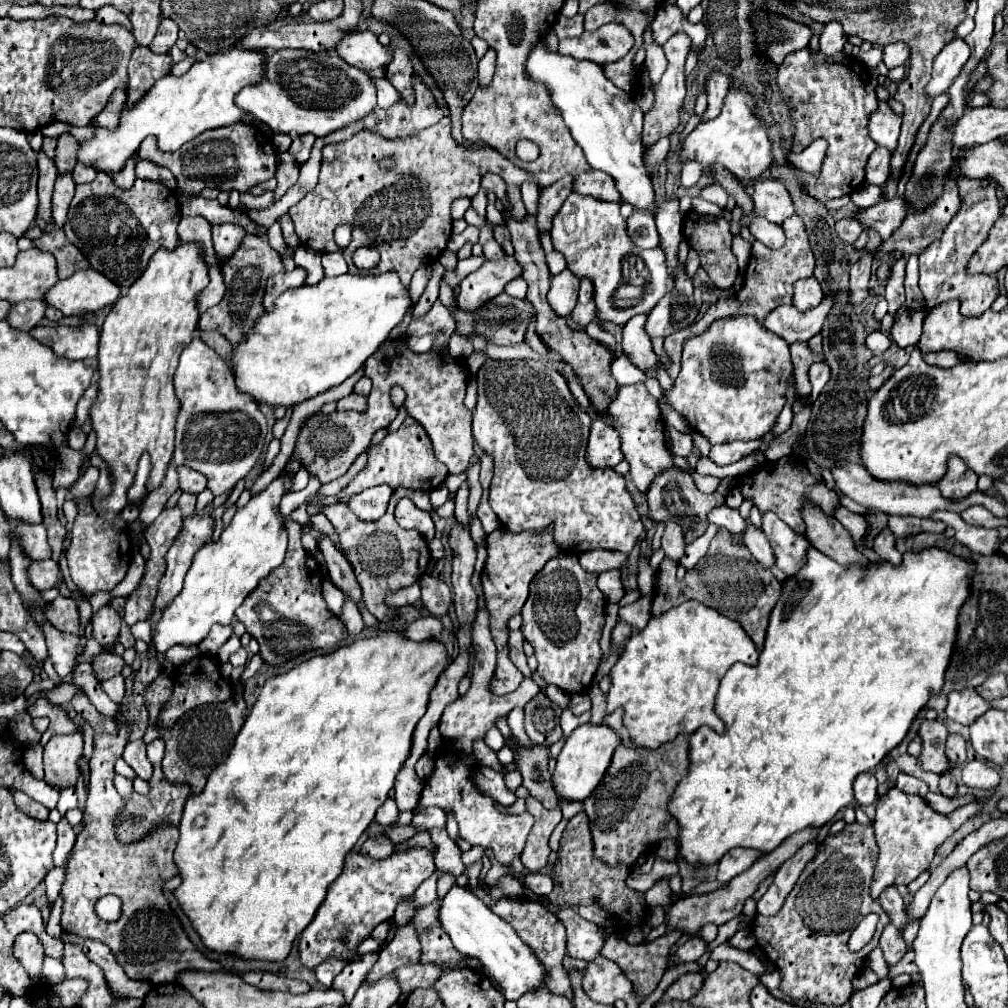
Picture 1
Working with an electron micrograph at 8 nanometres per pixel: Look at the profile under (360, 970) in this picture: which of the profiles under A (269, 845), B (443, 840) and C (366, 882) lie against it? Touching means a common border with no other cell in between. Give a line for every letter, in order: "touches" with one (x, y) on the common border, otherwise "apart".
A: apart
B: apart
C: touches (355, 960)

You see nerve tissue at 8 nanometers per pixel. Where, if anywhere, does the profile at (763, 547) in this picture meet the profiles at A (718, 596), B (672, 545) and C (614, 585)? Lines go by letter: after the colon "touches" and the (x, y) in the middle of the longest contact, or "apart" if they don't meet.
A: touches (756, 559)
B: apart
C: apart

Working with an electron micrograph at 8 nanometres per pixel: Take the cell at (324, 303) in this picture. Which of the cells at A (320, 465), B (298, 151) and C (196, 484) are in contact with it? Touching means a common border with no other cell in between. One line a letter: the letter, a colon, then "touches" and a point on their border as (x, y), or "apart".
A: touches (375, 352)
B: apart
C: apart

